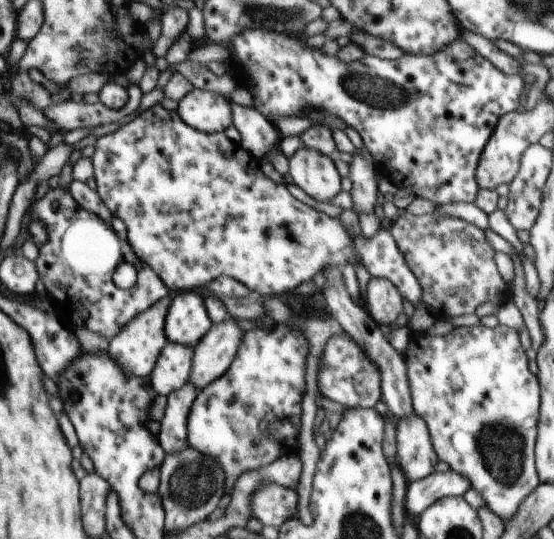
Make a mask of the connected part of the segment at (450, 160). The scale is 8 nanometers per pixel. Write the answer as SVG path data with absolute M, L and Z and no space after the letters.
M244 29L226 47L230 51L227 71L243 87L248 81L253 108L270 123L275 125L278 117L302 117L310 109L340 117L360 134L376 169L390 183L398 188L410 188L415 196L428 199L435 206L475 203L479 190L475 171L484 147L492 137L500 116L521 109L520 95L528 86L528 79L521 73L504 74L464 39L456 39L435 55L403 53L394 60L364 55L350 63L338 61L336 56L324 55L292 35L266 29Z

